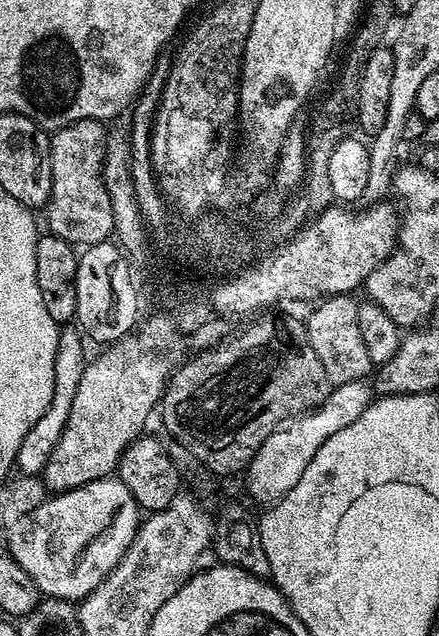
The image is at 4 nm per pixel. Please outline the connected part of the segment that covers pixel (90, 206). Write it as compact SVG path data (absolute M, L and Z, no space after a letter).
M83 119L51 132L50 138L52 195L46 204L47 230L81 248L105 242L116 230L110 193L104 184L104 147L108 143L105 124L99 119Z

